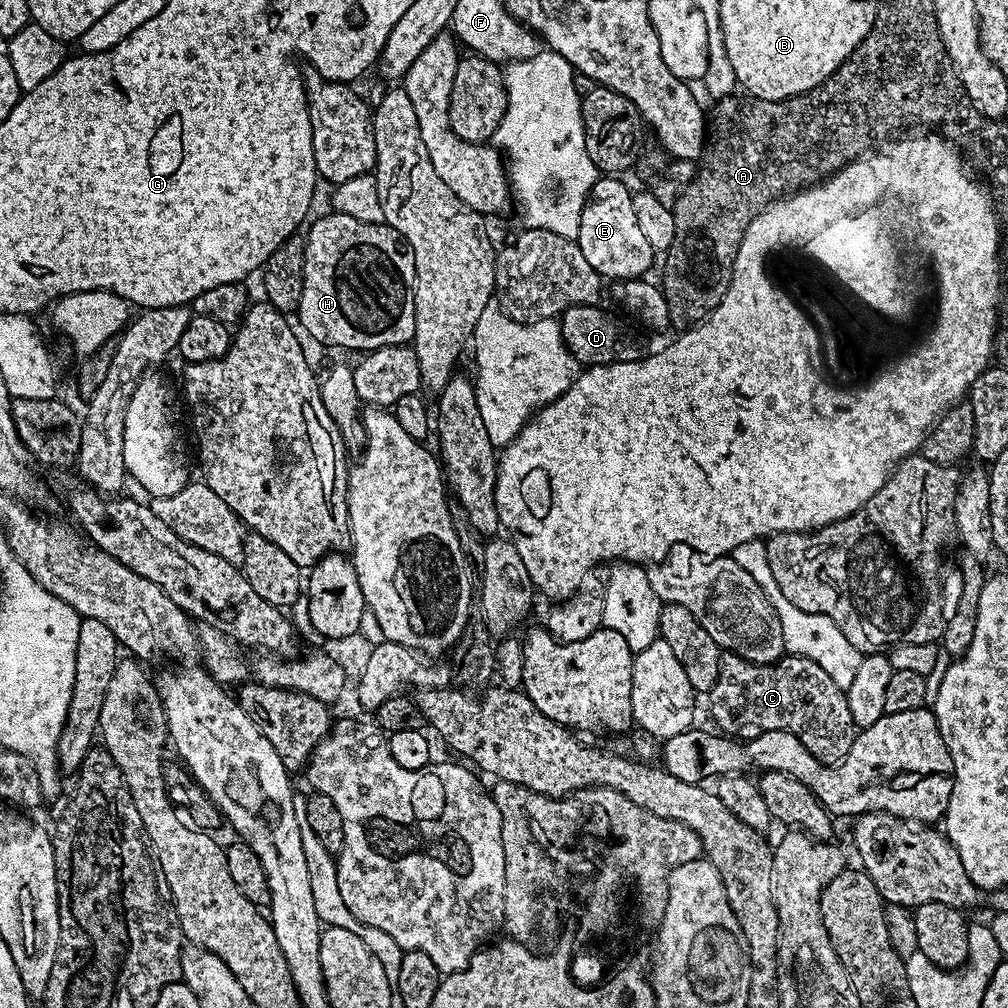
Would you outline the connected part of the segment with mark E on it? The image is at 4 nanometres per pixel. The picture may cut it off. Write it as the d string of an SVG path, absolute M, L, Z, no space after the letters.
M600 178L590 190L588 203L582 210L582 222L575 241L586 257L586 262L609 281L635 280L643 277L652 264L654 253L650 242L638 227L638 217L634 214L633 189L628 189L620 178Z

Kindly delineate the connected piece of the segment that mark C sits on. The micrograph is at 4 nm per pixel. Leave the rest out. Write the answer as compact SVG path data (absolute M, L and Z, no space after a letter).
M725 653L720 660L718 682L708 693L710 710L715 722L723 733L731 734L737 739L753 740L771 730L786 729L790 733L799 735L801 742L824 764L839 764L850 754L850 746L854 744L860 729L854 718L850 718L850 706L845 689L840 688L818 666L818 662L810 662L810 658L785 655L773 665L758 665L732 653Z

